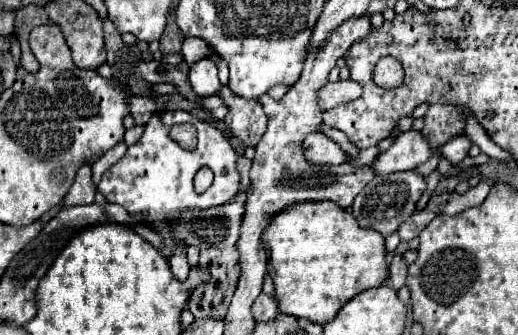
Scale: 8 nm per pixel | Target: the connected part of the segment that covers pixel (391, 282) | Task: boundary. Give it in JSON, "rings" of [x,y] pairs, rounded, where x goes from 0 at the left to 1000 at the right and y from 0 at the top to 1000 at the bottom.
{"rings":[[[761,764],[761,776],[753,782],[753,800],[749,800],[749,830],[745,830],[745,848],[761,866],[772,866],[780,854],[780,836],[784,836],[784,818],[788,818],[788,794],[776,782],[772,764]]]}

